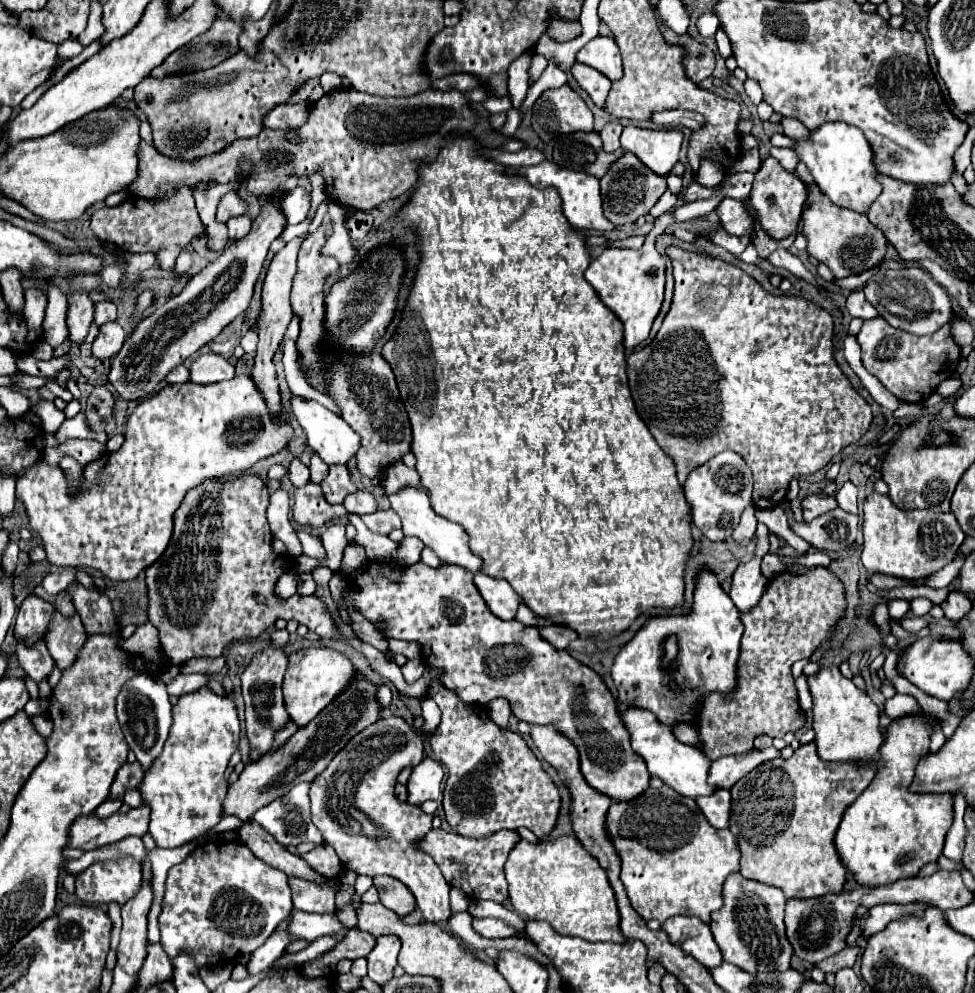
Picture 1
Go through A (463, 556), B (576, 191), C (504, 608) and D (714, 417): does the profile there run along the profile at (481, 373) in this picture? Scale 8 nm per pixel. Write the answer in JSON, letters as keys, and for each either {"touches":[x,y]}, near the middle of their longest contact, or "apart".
{"A":{"touches":[457,524]},"B":{"touches":[545,188]},"C":{"touches":[505,580]},"D":{"touches":[647,425]}}

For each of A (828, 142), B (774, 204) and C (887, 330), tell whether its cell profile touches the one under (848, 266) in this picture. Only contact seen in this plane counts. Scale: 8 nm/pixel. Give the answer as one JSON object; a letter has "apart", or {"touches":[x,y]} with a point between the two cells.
{"A":{"touches":[836,204]},"B":{"touches":[805,202]},"C":"apart"}

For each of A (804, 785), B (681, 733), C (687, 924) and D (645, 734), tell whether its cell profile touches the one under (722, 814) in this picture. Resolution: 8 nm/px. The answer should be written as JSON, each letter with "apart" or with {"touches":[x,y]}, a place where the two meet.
{"A":{"touches":[730,808]},"B":"apart","C":"apart","D":{"touches":[706,795]}}

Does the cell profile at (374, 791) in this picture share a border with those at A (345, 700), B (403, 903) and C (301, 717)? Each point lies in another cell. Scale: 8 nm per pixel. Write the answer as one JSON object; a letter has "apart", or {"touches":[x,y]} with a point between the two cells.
{"A":{"touches":[344,746]},"B":{"touches":[398,879]},"C":"apart"}

